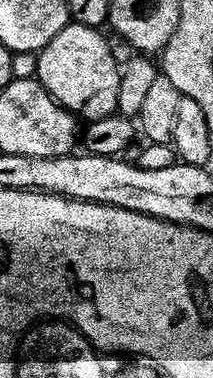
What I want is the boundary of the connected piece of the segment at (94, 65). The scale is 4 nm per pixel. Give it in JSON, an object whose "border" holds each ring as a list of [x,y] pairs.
{"border":[[[70,21],[37,54],[35,78],[67,111],[84,121],[104,118],[116,111],[122,67],[119,62],[116,64],[104,33]]]}

